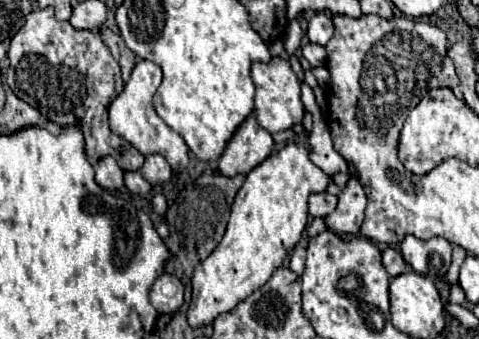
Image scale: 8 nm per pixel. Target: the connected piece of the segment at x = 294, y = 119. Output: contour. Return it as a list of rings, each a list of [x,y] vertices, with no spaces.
[[[271,57],[269,63],[253,63],[251,79],[257,89],[255,91],[255,117],[263,129],[267,129],[269,133],[275,133],[303,121],[305,107],[301,103],[301,87],[287,59]]]

